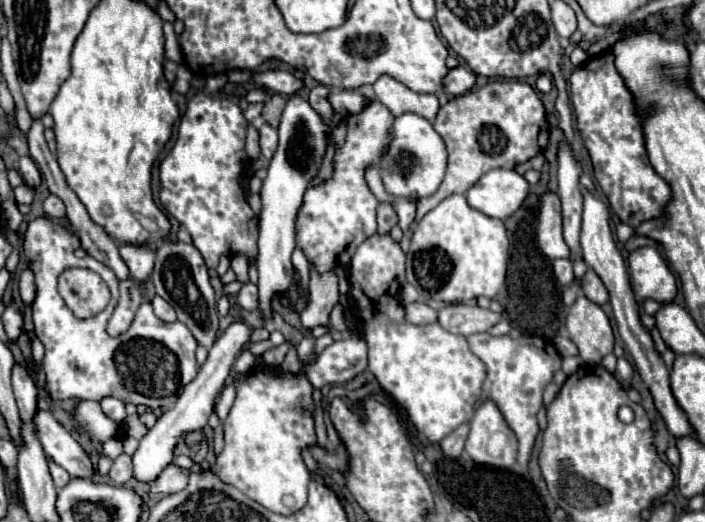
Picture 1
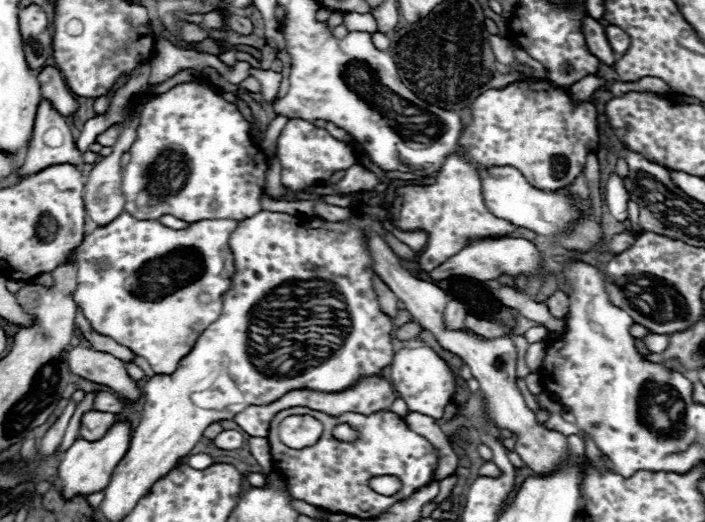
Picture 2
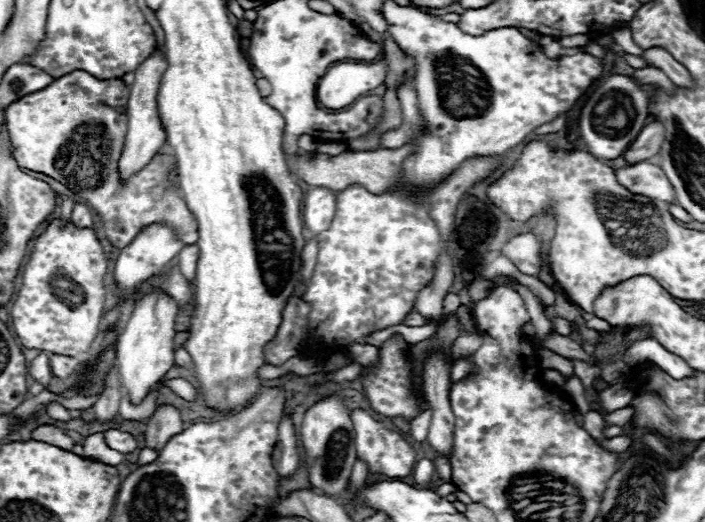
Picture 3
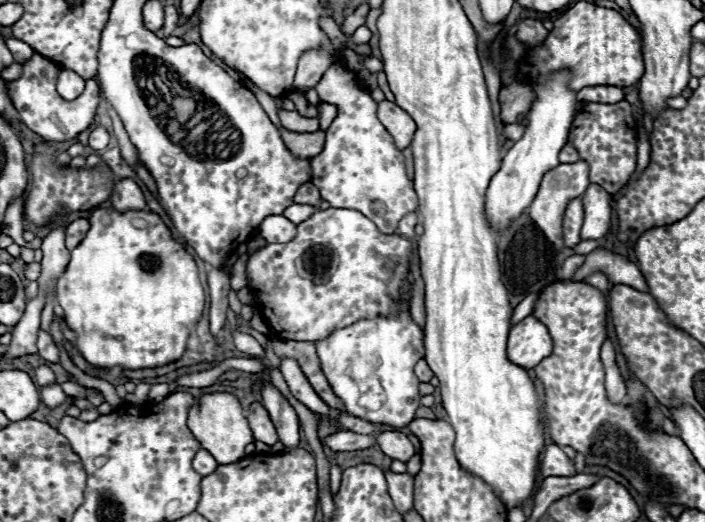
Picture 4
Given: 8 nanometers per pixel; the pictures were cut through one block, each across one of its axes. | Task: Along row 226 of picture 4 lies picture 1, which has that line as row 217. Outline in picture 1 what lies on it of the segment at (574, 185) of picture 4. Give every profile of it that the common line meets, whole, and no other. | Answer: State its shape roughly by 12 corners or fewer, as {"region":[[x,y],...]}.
{"region":[[542,196],[538,246],[548,258],[568,258],[560,198]]}

